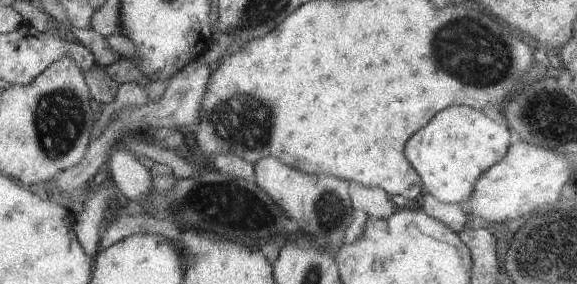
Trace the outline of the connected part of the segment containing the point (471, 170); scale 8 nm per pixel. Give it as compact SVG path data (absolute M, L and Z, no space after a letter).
M450 106L436 114L430 124L412 136L406 156L423 179L425 192L445 203L470 200L474 184L492 165L502 160L508 148L508 130L490 122L482 112L468 106Z

